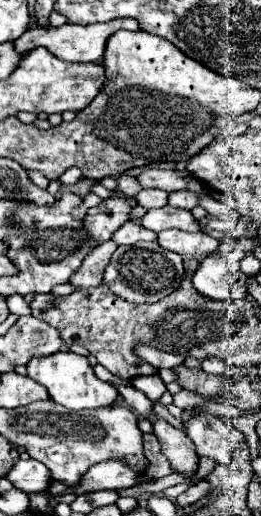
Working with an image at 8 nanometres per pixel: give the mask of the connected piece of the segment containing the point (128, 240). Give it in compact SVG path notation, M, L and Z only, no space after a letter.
M130 220L130 222L126 222L124 226L120 226L120 228L114 232L112 240L114 240L118 246L122 246L122 244L134 244L134 242L140 242L140 240L156 240L156 234L154 234L152 230L142 228L138 222Z

